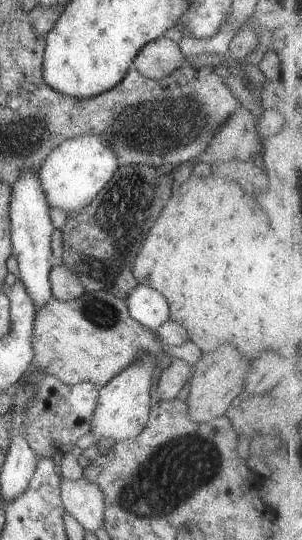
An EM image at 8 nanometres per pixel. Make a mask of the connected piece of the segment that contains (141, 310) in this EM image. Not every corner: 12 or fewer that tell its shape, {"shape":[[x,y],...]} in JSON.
{"shape":[[138,284],[125,302],[131,318],[151,330],[170,319],[167,300]]}

